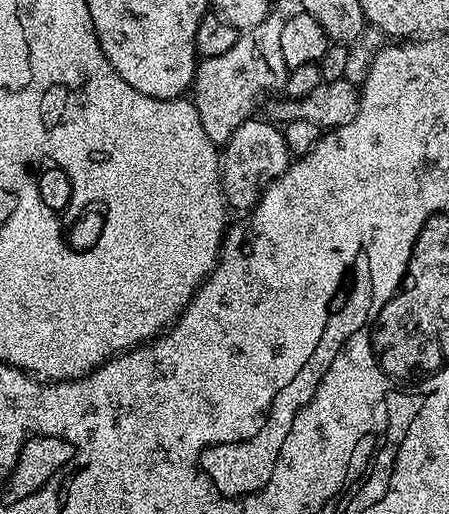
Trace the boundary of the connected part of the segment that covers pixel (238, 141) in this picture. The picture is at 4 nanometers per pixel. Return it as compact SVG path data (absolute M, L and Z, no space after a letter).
M253 118L242 122L234 134L222 146L220 158L220 188L224 191L224 203L233 213L247 214L256 207L262 194L269 184L273 184L286 171L290 163L290 153L286 146L286 138L283 131L273 121L267 118Z

